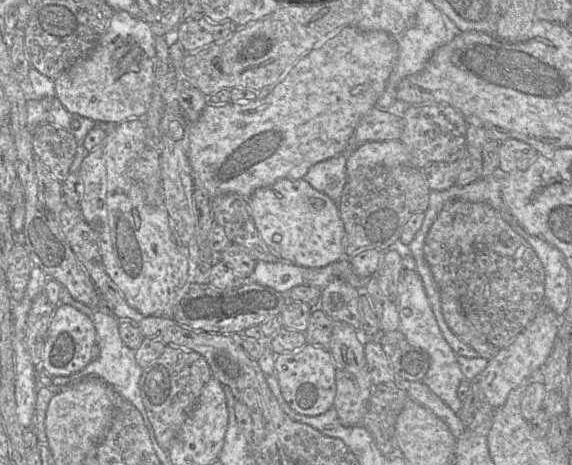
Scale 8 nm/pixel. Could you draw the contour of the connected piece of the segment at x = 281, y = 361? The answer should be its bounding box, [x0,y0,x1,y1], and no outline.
[274,344,336,416]

